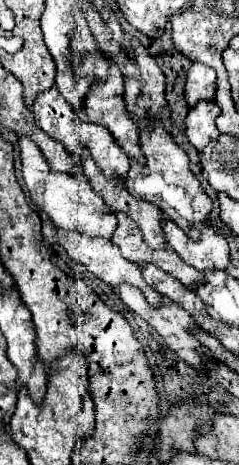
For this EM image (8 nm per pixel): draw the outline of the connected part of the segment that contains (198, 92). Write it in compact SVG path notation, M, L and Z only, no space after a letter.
M193 64L185 84L185 98L189 106L195 106L199 100L215 100L215 90L215 70L205 64Z

